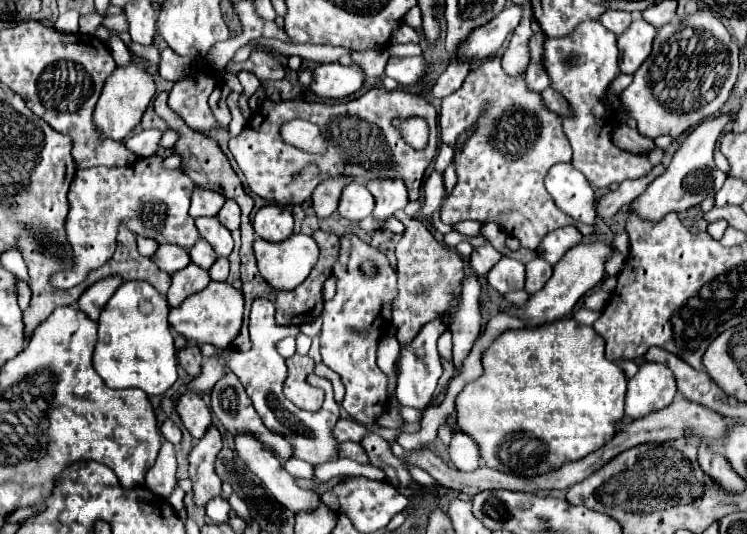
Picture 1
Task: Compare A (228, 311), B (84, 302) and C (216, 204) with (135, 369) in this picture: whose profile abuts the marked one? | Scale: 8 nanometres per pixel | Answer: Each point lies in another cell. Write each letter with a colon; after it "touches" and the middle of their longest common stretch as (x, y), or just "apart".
A: touches (168, 321)
B: touches (107, 301)
C: apart

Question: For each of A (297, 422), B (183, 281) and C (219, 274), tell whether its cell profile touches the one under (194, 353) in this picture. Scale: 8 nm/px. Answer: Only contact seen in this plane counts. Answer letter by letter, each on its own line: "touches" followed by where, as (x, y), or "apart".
A: touches (201, 351)
B: apart
C: apart

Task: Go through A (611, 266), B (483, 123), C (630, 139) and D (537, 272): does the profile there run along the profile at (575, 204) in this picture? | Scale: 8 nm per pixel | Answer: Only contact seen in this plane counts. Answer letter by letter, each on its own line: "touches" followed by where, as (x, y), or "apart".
A: apart
B: touches (555, 202)
C: apart
D: apart

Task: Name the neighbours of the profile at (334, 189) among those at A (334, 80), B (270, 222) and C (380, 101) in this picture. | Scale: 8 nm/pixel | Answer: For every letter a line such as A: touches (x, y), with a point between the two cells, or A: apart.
A: apart
B: apart
C: touches (327, 179)

